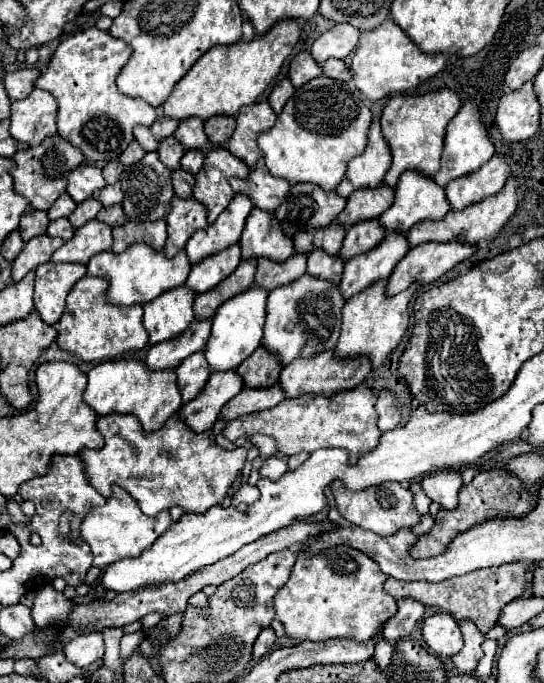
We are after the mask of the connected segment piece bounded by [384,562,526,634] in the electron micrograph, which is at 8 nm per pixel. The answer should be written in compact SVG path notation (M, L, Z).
M504 564L496 568L482 568L464 576L454 576L444 582L400 582L394 578L388 578L384 582L384 592L388 592L396 602L402 598L414 598L420 600L424 606L438 606L446 612L450 612L458 622L472 620L482 634L486 634L492 626L496 626L500 610L516 600L524 592L524 572L526 564Z

